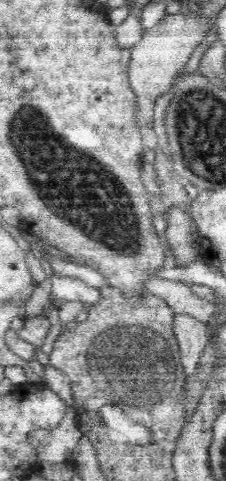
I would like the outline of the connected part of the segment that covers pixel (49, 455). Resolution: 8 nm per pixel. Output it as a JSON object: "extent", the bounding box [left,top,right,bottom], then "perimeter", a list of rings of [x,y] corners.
{"extent":[27,406,82,465],"perimeter":[[[70,406],[57,428],[31,431],[27,440],[35,449],[39,462],[63,465],[72,462],[73,449],[82,435],[75,409]]]}

